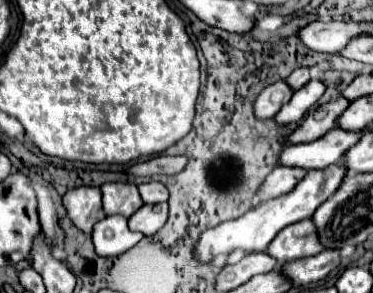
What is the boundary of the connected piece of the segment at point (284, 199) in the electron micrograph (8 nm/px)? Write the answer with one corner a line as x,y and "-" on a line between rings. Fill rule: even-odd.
335,163
335,165
329,165
325,169
315,169
315,171
309,171
305,175
305,179
287,195
281,195
277,199
271,199
271,201
265,201
261,203
257,209
251,209
247,211
245,215
233,219
233,221
227,221
227,223
221,223
213,229
207,229
199,235
199,239
195,241
193,245
193,257
199,261
199,263
211,263
213,257
217,255
229,255
237,249
245,251
245,253
253,253
253,251
265,251
265,247
273,241
273,237
287,225
293,225
297,221
303,221
303,219
309,219
313,215
313,211
325,201
329,199
337,187
341,185
343,181
343,175
345,175
345,167

